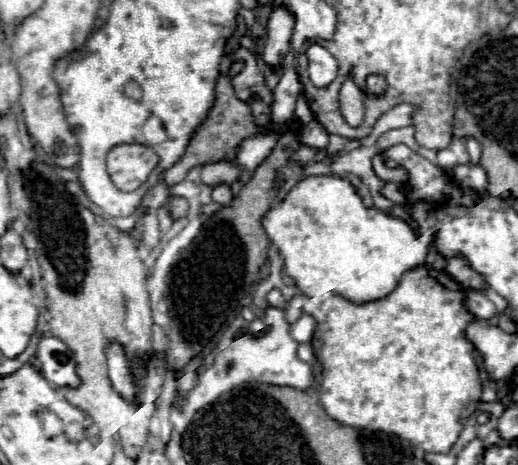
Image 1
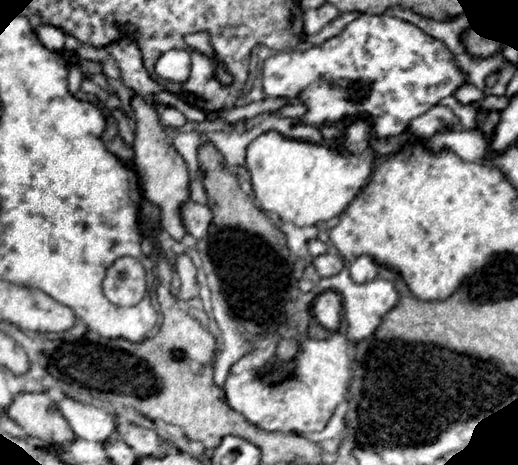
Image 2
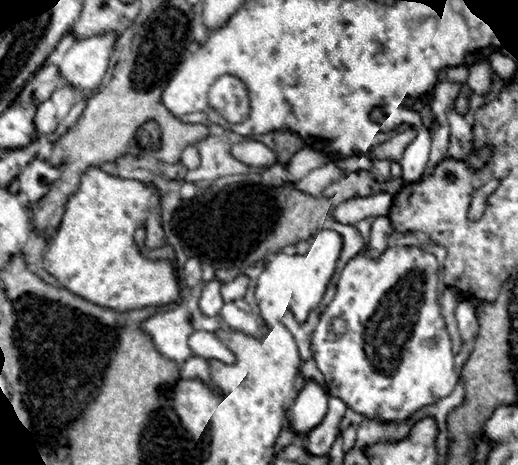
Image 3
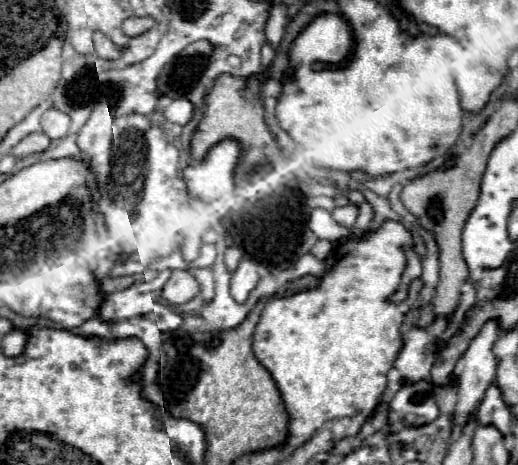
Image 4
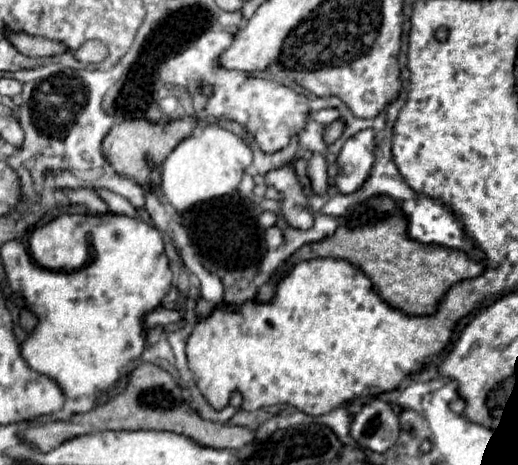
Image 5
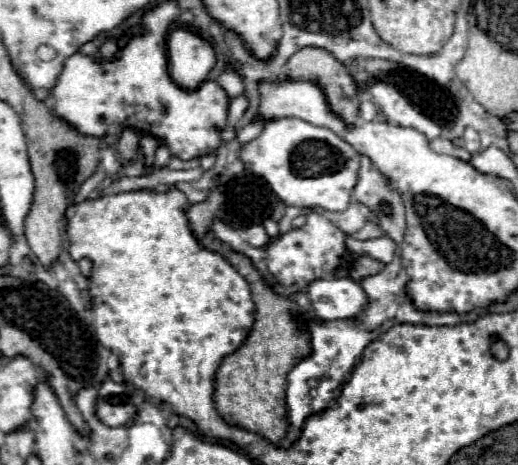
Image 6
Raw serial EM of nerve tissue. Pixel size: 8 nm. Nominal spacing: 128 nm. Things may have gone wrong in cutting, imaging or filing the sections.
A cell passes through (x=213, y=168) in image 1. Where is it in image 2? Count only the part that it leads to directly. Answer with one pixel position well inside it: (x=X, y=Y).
(x=165, y=174)

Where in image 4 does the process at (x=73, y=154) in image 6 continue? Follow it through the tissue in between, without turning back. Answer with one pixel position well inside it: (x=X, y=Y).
(x=441, y=201)

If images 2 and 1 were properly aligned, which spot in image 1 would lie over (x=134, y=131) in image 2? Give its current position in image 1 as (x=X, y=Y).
(x=248, y=78)

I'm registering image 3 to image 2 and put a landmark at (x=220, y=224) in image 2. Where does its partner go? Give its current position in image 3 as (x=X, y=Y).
(x=269, y=209)

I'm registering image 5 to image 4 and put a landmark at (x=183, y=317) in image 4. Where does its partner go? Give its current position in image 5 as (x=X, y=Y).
(x=346, y=185)

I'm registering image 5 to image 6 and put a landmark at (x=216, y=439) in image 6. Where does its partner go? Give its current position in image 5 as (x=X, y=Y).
(x=445, y=331)

